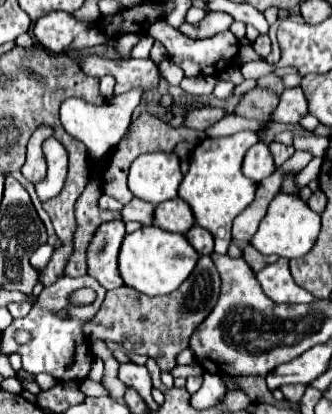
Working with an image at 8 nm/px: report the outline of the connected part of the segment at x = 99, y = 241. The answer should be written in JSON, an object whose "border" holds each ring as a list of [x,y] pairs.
{"border":[[[125,221],[103,223],[87,247],[87,275],[95,277],[105,289],[115,289],[123,285],[117,271],[117,255],[121,241],[125,237]]]}

